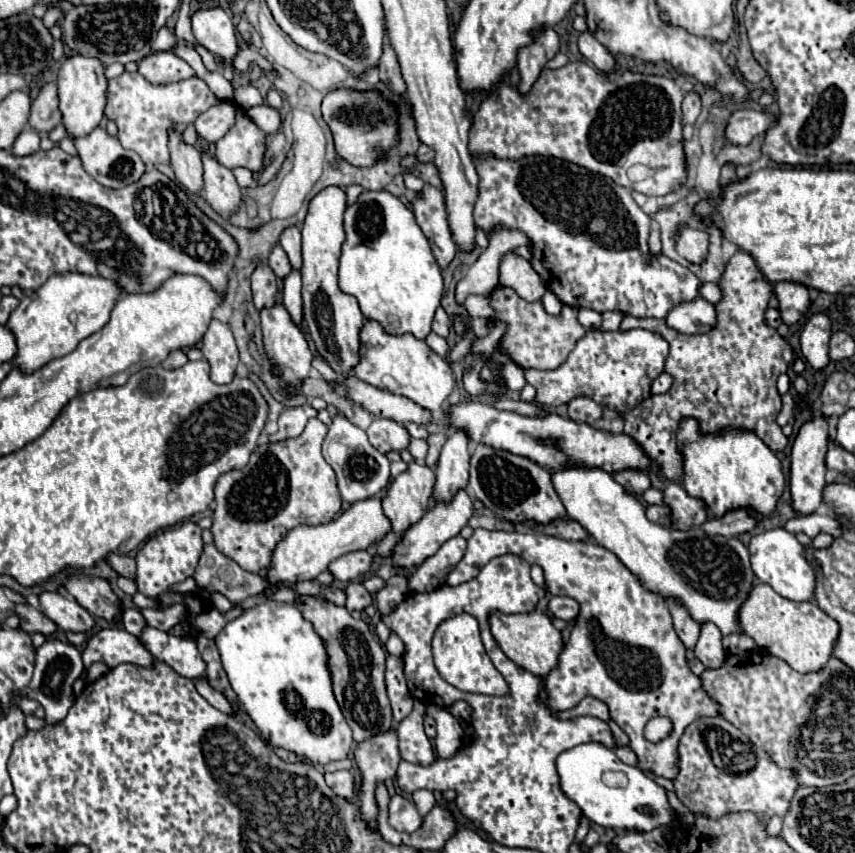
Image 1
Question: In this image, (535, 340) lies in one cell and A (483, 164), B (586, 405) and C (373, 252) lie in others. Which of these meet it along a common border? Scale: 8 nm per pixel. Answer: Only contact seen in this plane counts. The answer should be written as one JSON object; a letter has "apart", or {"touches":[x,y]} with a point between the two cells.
{"A":{"touches":[570,305]},"B":"apart","C":"apart"}

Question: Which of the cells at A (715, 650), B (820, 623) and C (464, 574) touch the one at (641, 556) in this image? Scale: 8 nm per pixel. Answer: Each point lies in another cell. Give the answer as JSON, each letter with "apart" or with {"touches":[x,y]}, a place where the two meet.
{"A":{"touches":[715,625]},"B":{"touches":[740,605]},"C":{"touches":[628,569]}}

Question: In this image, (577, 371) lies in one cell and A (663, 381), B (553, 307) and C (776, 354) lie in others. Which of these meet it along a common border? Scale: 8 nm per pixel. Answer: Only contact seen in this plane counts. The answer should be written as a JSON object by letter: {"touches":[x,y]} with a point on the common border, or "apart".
{"A":{"touches":[654,380]},"B":"apart","C":{"touches":[658,334]}}

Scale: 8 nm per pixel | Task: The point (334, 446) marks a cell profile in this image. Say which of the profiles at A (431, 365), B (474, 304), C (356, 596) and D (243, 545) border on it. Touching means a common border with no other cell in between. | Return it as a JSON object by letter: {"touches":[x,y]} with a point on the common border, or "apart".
{"A":"apart","B":"apart","C":"apart","D":{"touches":[330,466]}}

